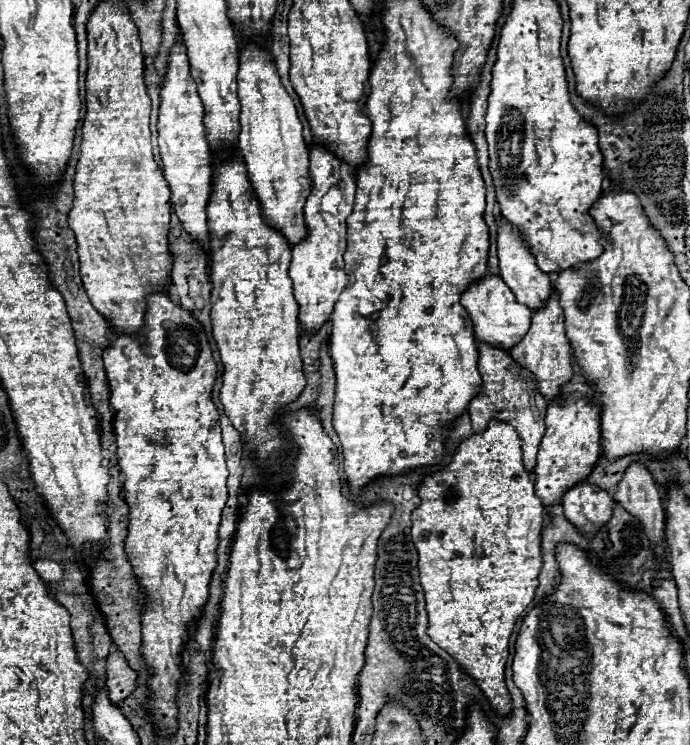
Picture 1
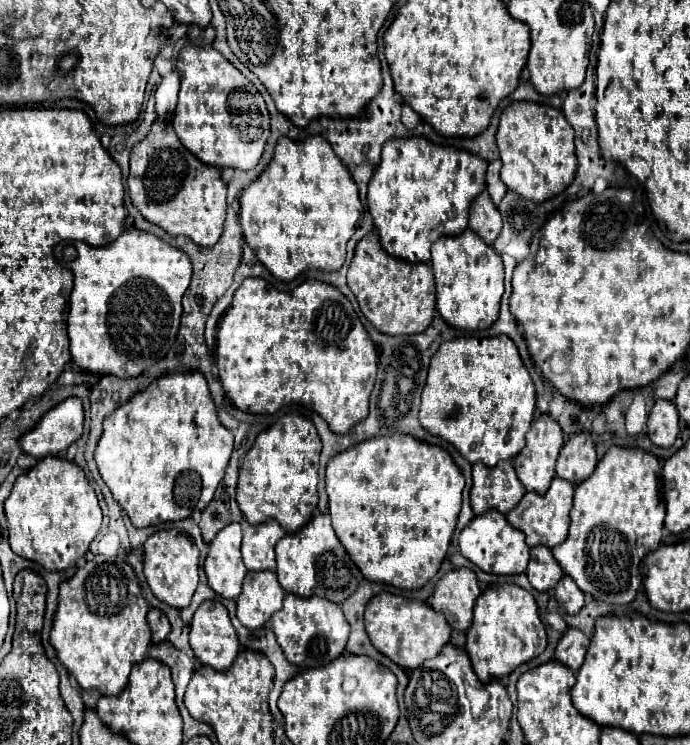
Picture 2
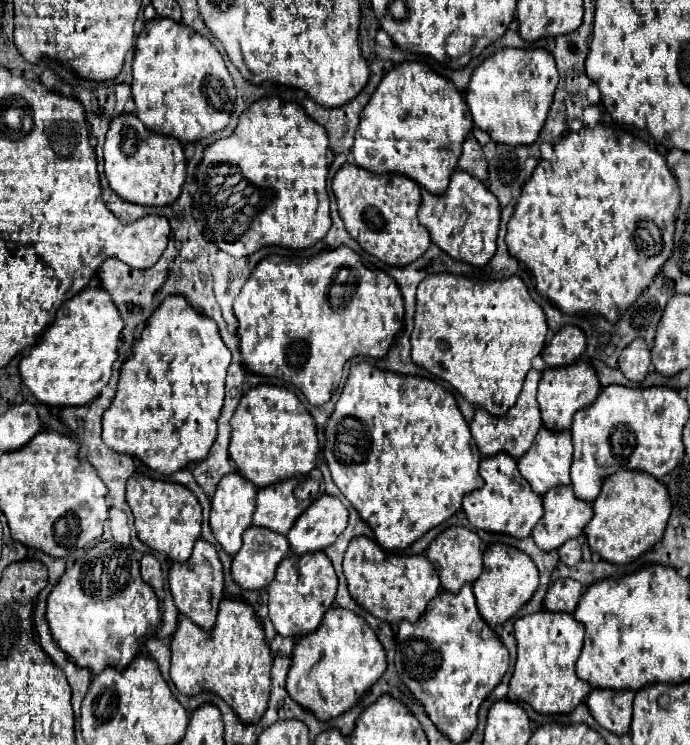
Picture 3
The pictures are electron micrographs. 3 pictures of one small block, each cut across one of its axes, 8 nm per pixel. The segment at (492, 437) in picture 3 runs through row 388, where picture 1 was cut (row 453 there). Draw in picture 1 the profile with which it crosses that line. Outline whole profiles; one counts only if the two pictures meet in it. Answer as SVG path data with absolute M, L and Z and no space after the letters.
M478 344L478 350L480 350L478 370L482 374L482 392L468 406L468 414L472 418L472 430L484 432L488 426L486 422L490 422L492 418L512 424L522 440L522 462L526 470L532 472L536 466L536 452L544 436L544 416L546 416L548 404L544 402L542 394L536 388L534 374L518 366L518 362L514 362L508 352L490 348L486 344Z

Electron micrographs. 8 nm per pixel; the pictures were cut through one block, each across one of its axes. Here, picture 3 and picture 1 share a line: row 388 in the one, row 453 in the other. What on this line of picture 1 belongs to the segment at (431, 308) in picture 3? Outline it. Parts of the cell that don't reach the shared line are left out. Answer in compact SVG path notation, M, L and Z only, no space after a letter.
M492 420L486 432L472 434L458 446L452 462L442 472L424 478L418 496L422 504L412 514L412 540L420 554L418 570L426 596L428 636L474 678L476 686L492 704L490 708L498 716L508 718L512 710L510 692L504 684L508 640L516 620L534 600L542 568L540 530L544 520L544 506L534 494L532 476L522 464L516 430L506 422Z

